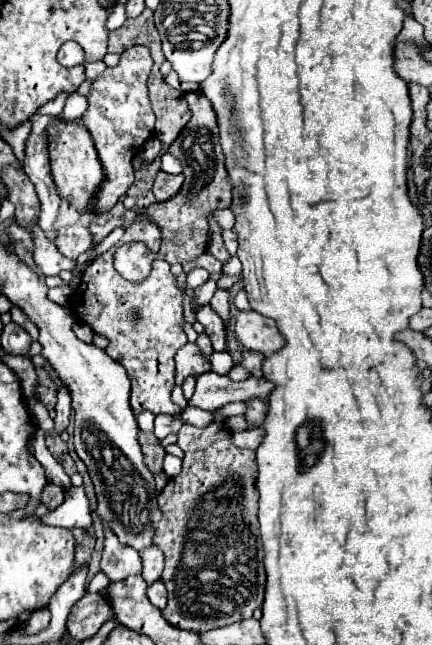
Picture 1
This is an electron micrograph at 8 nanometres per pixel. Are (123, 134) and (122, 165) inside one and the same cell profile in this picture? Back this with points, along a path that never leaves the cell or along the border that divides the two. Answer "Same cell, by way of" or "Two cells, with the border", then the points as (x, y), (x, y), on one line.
Same cell, by way of (114, 148)

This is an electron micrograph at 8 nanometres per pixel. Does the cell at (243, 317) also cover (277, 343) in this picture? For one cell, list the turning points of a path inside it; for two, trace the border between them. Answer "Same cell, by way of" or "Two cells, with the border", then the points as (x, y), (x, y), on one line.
Same cell, by way of (258, 331)

